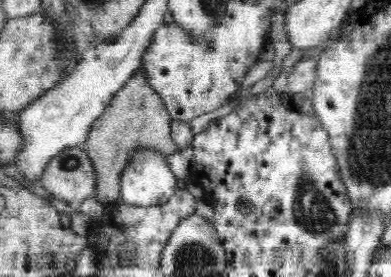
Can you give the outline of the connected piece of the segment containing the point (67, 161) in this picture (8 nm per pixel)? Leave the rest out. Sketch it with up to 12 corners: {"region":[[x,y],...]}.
{"region":[[83,146],[50,159],[41,181],[76,205],[95,196],[97,172]]}

